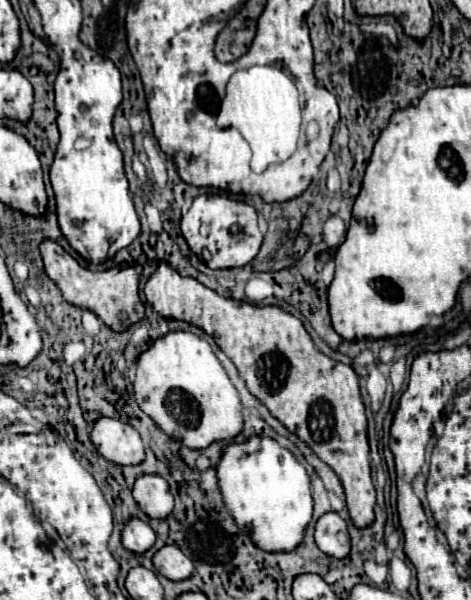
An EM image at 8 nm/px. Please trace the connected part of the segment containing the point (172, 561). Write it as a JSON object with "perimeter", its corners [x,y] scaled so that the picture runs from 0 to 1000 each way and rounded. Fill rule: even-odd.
{"perimeter":[[[348,908],[344,915],[335,915],[323,928],[323,938],[335,955],[344,955],[348,962],[357,962],[365,968],[403,962],[408,948],[412,948],[408,935],[374,908]]]}

